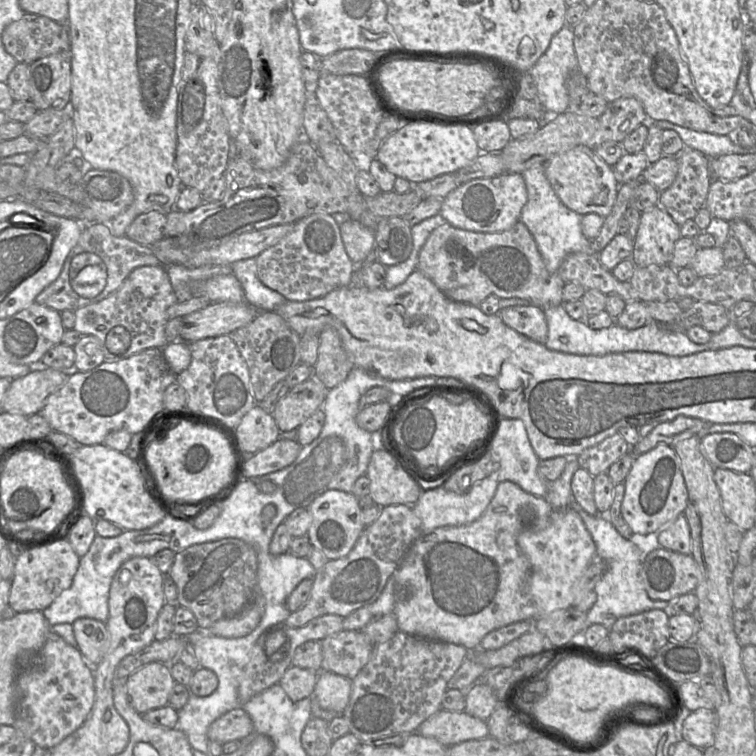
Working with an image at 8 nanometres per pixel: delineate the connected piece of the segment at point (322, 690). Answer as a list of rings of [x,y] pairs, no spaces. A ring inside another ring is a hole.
[[[318,671],[313,696],[321,708],[342,714],[349,703],[351,680],[330,671]]]

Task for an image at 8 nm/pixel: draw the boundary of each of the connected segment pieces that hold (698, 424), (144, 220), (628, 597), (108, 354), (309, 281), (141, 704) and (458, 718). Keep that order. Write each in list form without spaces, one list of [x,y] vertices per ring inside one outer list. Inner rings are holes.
[[[678,416],[675,419],[656,425],[652,431],[631,447],[634,456],[638,456],[657,446],[665,443],[672,447],[678,442],[696,435],[700,430],[713,424],[686,416]]]
[[[150,211],[137,216],[128,227],[125,236],[141,245],[151,246],[164,237],[167,215]]]
[[[573,499],[569,508],[574,509],[580,515],[589,531],[596,546],[596,558],[607,563],[606,573],[596,584],[597,600],[587,611],[585,629],[593,624],[602,624],[610,630],[614,622],[620,617],[635,615],[652,609],[665,610],[669,602],[651,599],[644,588],[641,578],[643,551],[632,541],[621,536],[600,513],[595,516],[588,514]]]
[[[141,266],[105,299],[75,311],[74,330],[94,335],[101,344],[106,361],[119,361],[149,348],[163,349],[167,344],[167,309],[178,302],[166,266]]]
[[[327,213],[302,218],[288,235],[263,251],[256,260],[260,281],[288,301],[321,298],[333,290],[353,284],[354,263],[345,250],[340,225],[333,215]]]
[[[161,662],[146,664],[126,679],[130,704],[141,715],[169,704],[175,684],[169,664]]]
[[[443,709],[424,720],[417,732],[437,740],[445,747],[489,737],[487,721],[471,716],[465,711],[455,712]]]

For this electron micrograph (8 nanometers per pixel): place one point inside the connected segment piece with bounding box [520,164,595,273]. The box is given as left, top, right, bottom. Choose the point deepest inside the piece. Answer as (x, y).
(556, 229)

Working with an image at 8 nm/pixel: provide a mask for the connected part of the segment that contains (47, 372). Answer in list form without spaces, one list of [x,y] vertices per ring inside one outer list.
[[[40,362],[30,364],[30,372],[14,378],[6,391],[2,411],[12,414],[31,416],[37,414],[45,401],[68,379],[69,372],[46,367]]]

